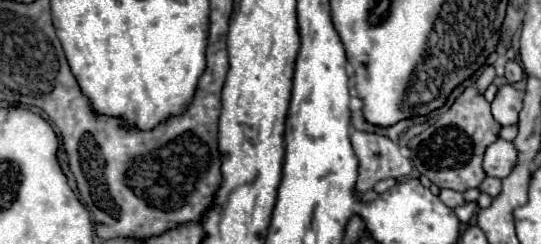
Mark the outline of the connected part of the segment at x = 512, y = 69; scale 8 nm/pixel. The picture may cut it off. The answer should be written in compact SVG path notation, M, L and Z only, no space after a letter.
M506 62L506 80L508 80L510 84L520 82L522 76L524 76L524 72L522 72L522 68L520 68L516 62Z

